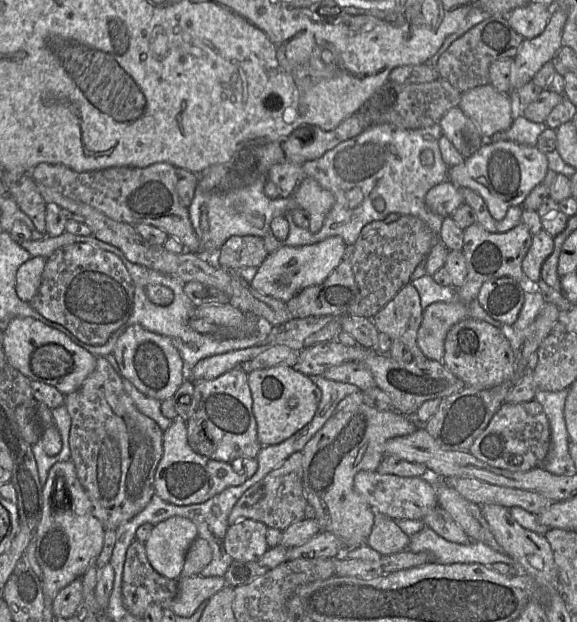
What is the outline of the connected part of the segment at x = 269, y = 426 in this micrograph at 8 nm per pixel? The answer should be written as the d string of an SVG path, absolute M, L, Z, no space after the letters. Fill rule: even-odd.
M287 365L254 370L248 374L248 384L262 446L281 443L305 427L313 419L321 400L321 390L310 376Z

